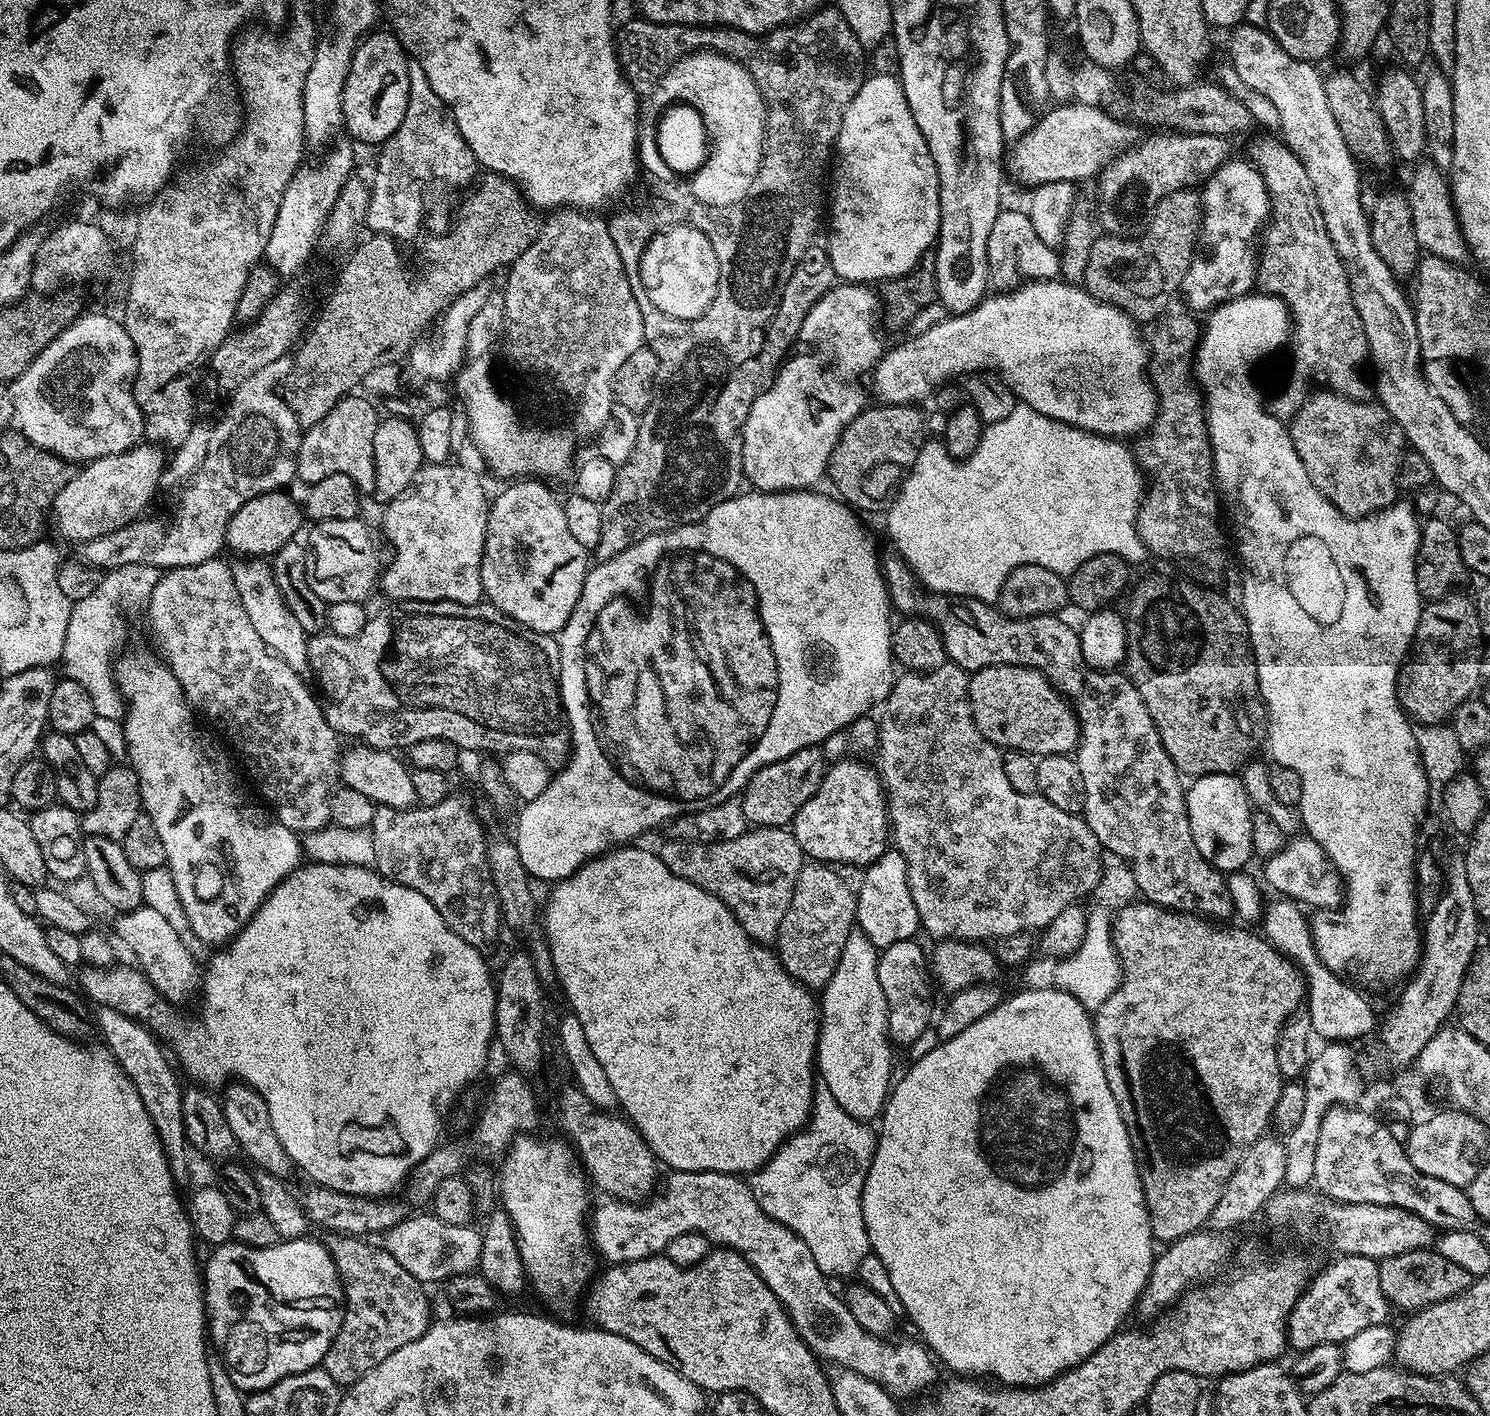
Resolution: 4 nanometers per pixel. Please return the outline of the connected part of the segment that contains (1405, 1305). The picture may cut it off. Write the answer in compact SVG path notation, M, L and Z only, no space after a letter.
M1435 1250L1394 1254L1379 1261L1378 1271L1382 1294L1393 1309L1401 1308L1404 1314L1415 1314L1421 1308L1440 1304L1451 1296L1465 1292L1474 1279L1466 1270L1462 1270L1462 1266L1450 1262L1450 1258L1442 1258L1442 1254Z

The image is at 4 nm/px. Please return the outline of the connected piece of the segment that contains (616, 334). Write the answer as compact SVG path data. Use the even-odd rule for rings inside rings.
M562 208L551 213L552 216L548 221L539 225L537 234L531 242L526 246L526 250L522 250L522 254L507 269L508 280L503 288L505 294L505 320L504 329L508 331L507 351L511 357L515 358L517 364L526 368L533 368L536 371L551 372L560 384L572 396L579 400L580 414L583 416L585 424L588 427L585 433L595 434L599 432L602 422L606 422L606 418L610 416L610 410L614 403L612 398L612 383L614 382L614 374L618 374L618 369L622 367L622 362L626 362L626 358L630 358L630 354L634 354L634 350L638 350L644 344L644 315L640 313L641 301L636 300L637 293L627 281L626 270L623 269L621 255L618 254L618 248L614 246L608 229L609 221L598 217L601 215L593 214L588 210L579 208Z

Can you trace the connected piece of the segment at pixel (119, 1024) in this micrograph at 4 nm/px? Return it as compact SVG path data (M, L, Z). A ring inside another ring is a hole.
M97 1007L94 1012L94 1024L100 1027L100 1036L112 1056L120 1063L120 1069L130 1077L150 1114L150 1127L155 1130L157 1140L162 1142L172 1179L177 1182L187 1181L187 1160L190 1145L182 1122L182 1083L176 1078L177 1069L168 1062L167 1056L160 1049L157 1037L139 1020L122 1014L113 1008Z

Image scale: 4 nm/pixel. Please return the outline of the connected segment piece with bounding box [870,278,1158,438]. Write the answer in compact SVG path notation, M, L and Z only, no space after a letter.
M1058 278L1024 282L1015 290L985 295L984 299L980 301L980 305L974 310L949 315L946 320L938 322L936 326L931 327L927 332L916 335L912 334L908 338L909 340L905 344L900 344L897 348L889 347L884 355L877 360L875 368L870 373L870 379L872 379L872 388L870 384L871 395L875 399L877 396L880 399L877 401L881 405L911 404L916 406L921 403L919 400L926 399L928 395L929 399L933 393L957 378L967 377L973 372L995 372L996 375L1003 378L1006 386L1010 386L1010 390L1016 395L1019 403L1038 410L1038 414L1046 414L1046 418L1054 418L1058 422L1066 422L1075 428L1093 432L1096 436L1107 436L1109 438L1128 438L1124 436L1132 436L1131 438L1136 438L1147 432L1156 420L1156 409L1158 407L1156 391L1152 387L1152 381L1146 375L1148 345L1141 329L1136 321L1131 320L1125 312L1119 312L1114 305L1094 298L1089 292L1085 292L1083 287L1077 286L1075 283L1063 282Z

